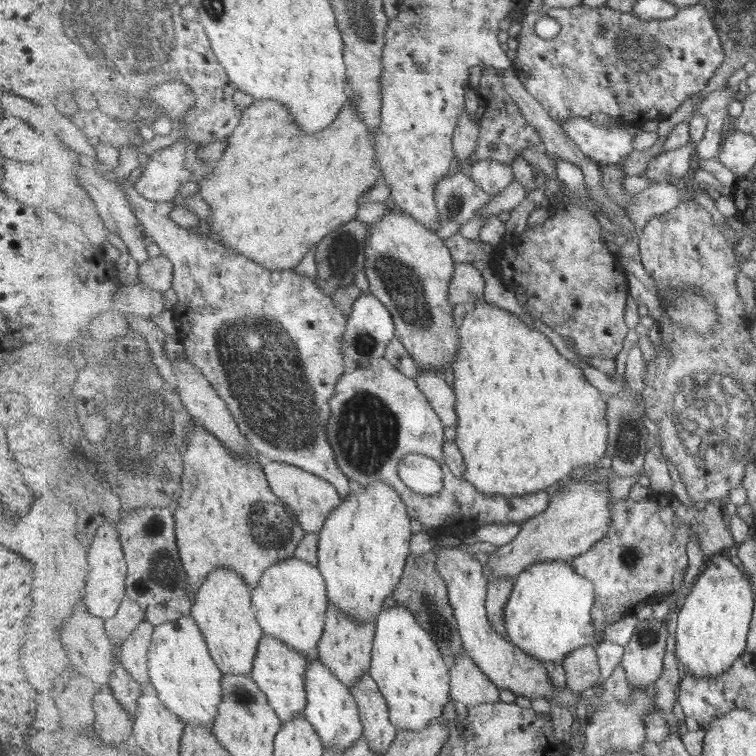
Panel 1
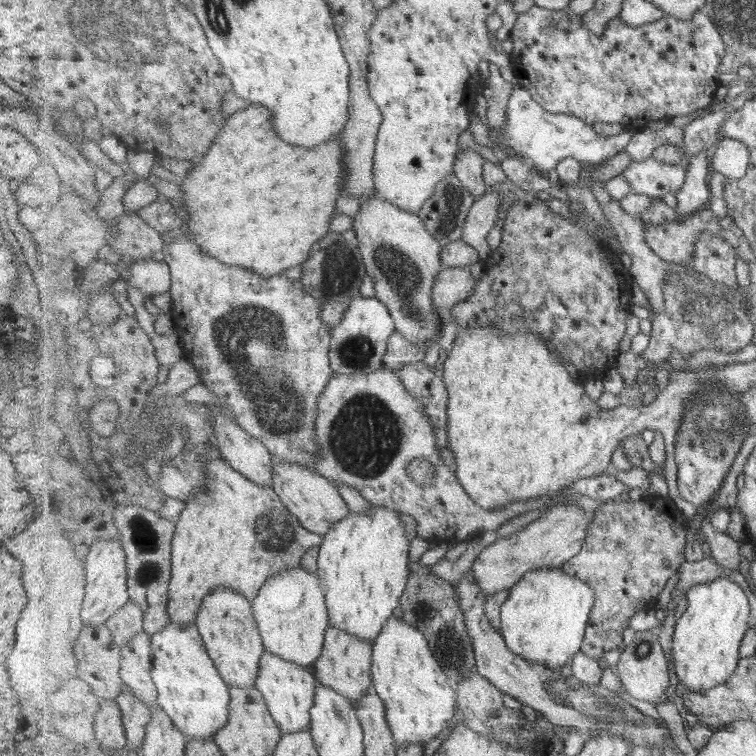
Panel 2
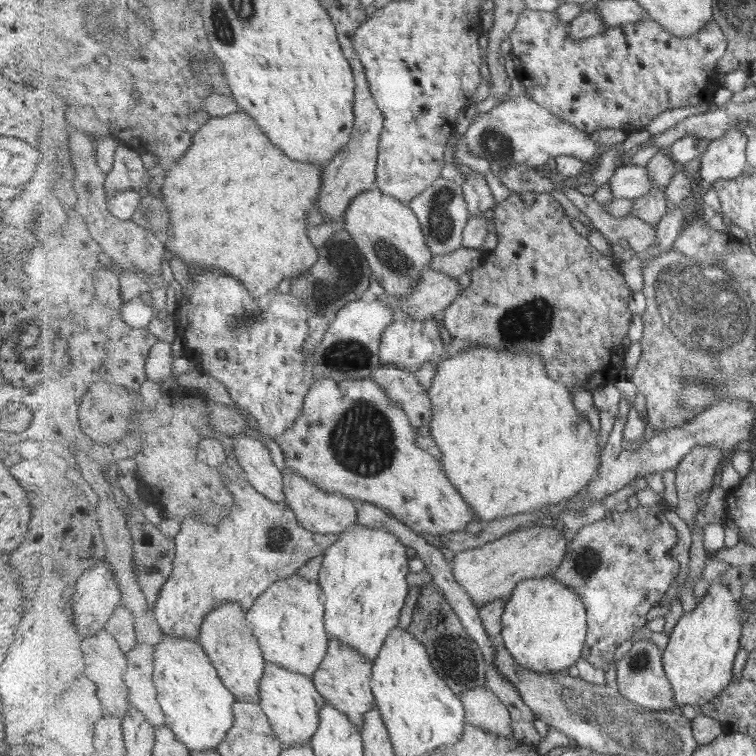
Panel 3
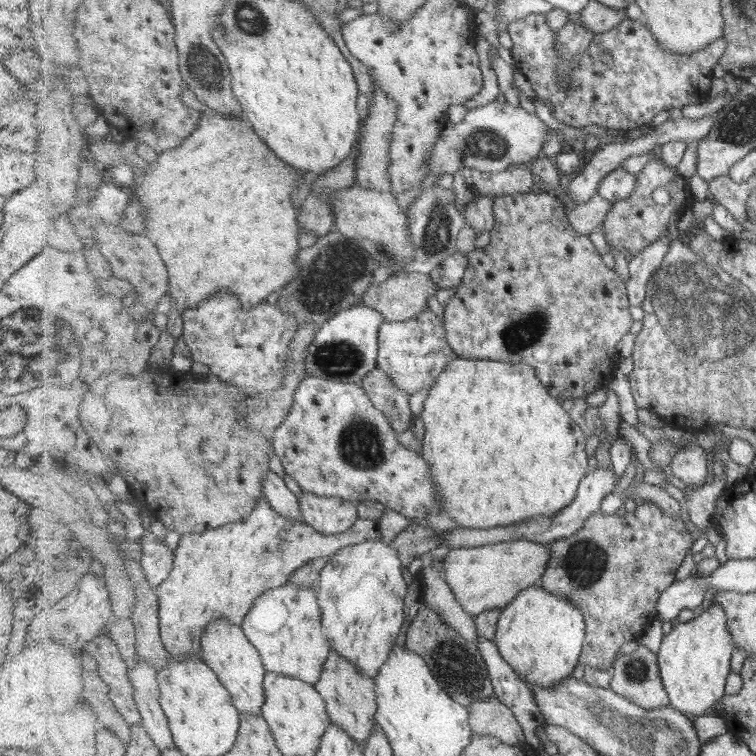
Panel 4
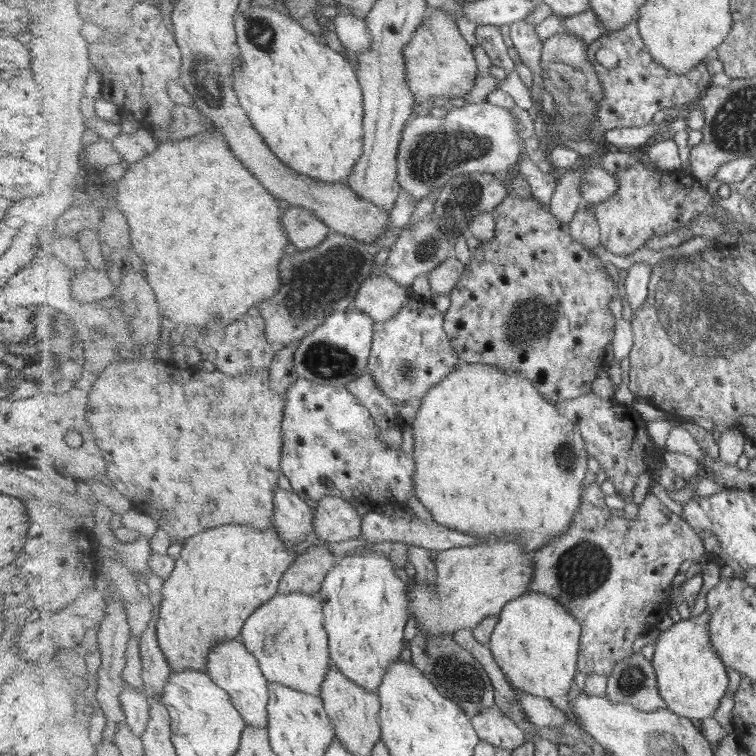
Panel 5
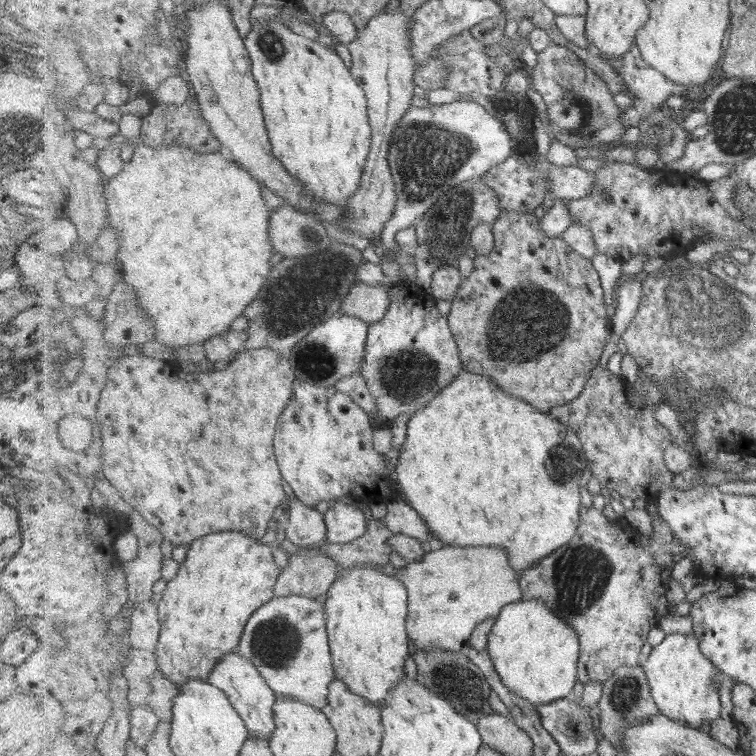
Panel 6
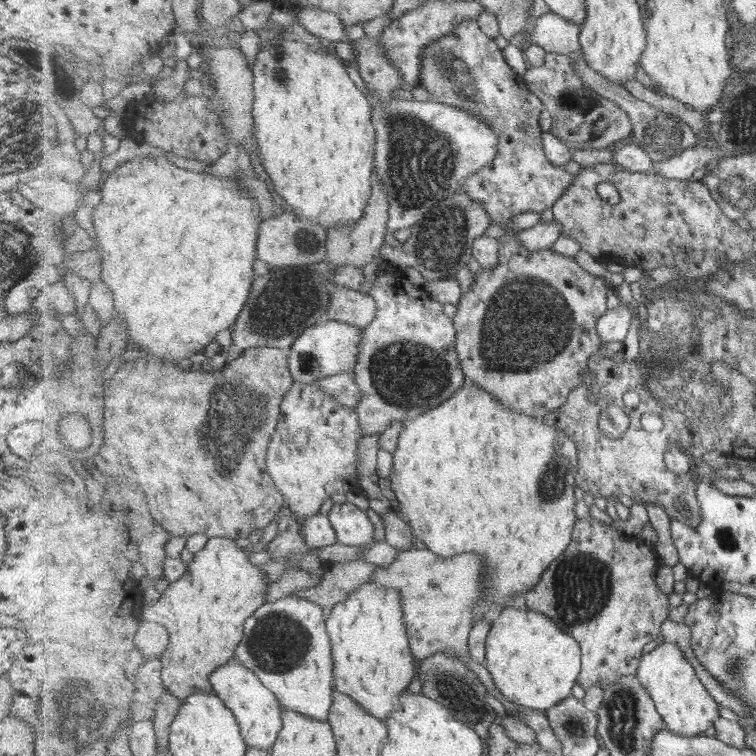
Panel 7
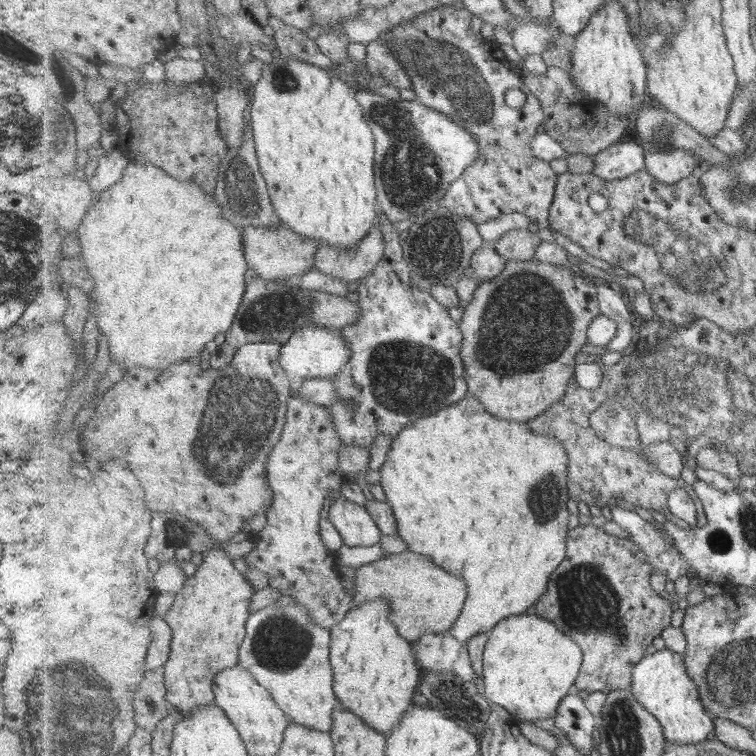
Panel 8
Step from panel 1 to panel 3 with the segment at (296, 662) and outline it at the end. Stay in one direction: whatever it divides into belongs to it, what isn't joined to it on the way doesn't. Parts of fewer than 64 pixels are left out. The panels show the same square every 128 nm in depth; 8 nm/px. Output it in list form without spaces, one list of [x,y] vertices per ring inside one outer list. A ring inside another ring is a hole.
[[[266,662],[264,678],[260,684],[260,704],[272,722],[273,730],[283,744],[283,750],[287,750],[299,744],[312,742],[313,735],[320,727],[320,710],[323,710],[327,700],[311,676],[291,672],[289,669],[281,668],[279,664]]]

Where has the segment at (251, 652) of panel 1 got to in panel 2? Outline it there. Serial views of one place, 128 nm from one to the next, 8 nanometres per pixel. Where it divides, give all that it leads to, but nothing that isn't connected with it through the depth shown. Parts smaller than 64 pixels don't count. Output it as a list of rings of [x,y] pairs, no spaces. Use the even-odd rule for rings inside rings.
[[[217,588],[204,597],[196,625],[204,638],[204,646],[214,660],[225,682],[239,688],[255,687],[261,658],[266,649],[260,626],[252,610],[252,599],[233,588]]]

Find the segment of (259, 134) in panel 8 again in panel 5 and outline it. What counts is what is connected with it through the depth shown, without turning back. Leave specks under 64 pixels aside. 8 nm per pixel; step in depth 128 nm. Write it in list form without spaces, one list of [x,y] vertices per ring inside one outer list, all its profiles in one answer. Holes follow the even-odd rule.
[[[249,6],[242,12],[237,11],[234,16],[236,20],[236,30],[238,33],[238,44],[242,54],[238,57],[238,70],[236,71],[236,90],[240,94],[241,105],[252,116],[253,125],[265,137],[269,147],[273,149],[279,159],[291,169],[294,169],[302,176],[307,176],[320,181],[321,183],[343,183],[347,184],[349,178],[353,175],[356,165],[360,162],[361,154],[364,152],[365,144],[365,108],[364,108],[364,90],[360,85],[354,65],[349,64],[339,52],[333,50],[328,45],[319,44],[317,37],[311,32],[307,32],[299,22],[294,20],[290,14],[284,14],[268,8],[267,6]]]

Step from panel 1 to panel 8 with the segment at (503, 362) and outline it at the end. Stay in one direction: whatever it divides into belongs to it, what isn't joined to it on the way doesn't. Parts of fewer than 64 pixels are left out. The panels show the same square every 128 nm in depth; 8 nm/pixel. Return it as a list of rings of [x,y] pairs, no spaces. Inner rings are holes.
[[[474,394],[461,399],[459,403],[452,404],[433,416],[417,419],[407,425],[393,440],[393,446],[383,467],[379,470],[380,486],[388,499],[389,505],[394,509],[394,516],[398,525],[398,534],[407,544],[408,550],[429,556],[440,568],[445,566],[447,572],[453,572],[454,576],[463,578],[467,583],[469,592],[465,601],[465,608],[457,623],[453,625],[451,635],[457,640],[468,643],[477,634],[488,634],[501,620],[513,615],[527,612],[533,604],[547,592],[551,576],[560,568],[561,562],[568,556],[569,510],[569,450],[565,448],[559,438],[545,437],[533,431],[529,422],[517,422],[513,420],[501,420],[485,408],[485,404]]]

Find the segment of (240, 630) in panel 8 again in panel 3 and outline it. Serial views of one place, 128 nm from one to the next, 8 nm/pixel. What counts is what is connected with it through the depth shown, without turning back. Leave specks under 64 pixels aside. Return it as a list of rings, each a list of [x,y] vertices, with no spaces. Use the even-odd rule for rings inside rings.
[[[245,477],[231,482],[227,480],[224,488],[228,488],[236,502],[231,515],[217,525],[208,524],[200,516],[191,516],[182,523],[179,534],[174,538],[174,570],[161,589],[154,614],[167,636],[199,642],[201,626],[209,612],[229,602],[241,602],[248,611],[272,584],[298,574],[312,558],[324,555],[340,540],[335,534],[313,533],[305,529],[293,509],[269,500]]]

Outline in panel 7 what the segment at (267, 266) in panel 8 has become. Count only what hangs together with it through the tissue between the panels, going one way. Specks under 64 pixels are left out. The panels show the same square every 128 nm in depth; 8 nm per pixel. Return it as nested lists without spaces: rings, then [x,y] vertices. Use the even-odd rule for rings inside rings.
[[[285,211],[262,222],[257,241],[257,259],[268,264],[271,270],[295,266],[308,266],[325,261],[327,257],[328,229],[301,219],[297,214]]]

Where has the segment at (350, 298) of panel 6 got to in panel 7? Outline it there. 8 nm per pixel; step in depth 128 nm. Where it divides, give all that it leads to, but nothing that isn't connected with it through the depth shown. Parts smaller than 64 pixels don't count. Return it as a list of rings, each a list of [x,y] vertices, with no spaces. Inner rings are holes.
[[[338,286],[325,319],[347,322],[364,329],[377,315],[377,302],[370,292]]]

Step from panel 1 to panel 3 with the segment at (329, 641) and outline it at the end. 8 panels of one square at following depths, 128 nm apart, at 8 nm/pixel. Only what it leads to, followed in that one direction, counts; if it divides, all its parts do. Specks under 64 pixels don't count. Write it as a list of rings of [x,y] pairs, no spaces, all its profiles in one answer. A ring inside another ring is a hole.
[[[331,638],[328,655],[325,656],[319,670],[312,676],[316,687],[326,700],[347,714],[349,720],[359,728],[365,724],[365,714],[371,712],[376,704],[376,696],[372,689],[372,666],[373,663],[367,656],[361,656],[361,652]]]

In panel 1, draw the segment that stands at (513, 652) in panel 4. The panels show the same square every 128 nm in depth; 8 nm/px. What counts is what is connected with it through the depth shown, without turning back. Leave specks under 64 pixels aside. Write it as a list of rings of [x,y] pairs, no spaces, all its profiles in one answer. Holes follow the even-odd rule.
[[[563,560],[532,564],[514,581],[513,592],[505,607],[506,639],[546,664],[561,663],[571,652],[586,645],[597,645],[600,636],[611,644],[625,647],[637,631],[639,621],[634,615],[627,614],[621,620],[605,625],[601,633],[592,614],[596,603],[595,586],[571,565]]]

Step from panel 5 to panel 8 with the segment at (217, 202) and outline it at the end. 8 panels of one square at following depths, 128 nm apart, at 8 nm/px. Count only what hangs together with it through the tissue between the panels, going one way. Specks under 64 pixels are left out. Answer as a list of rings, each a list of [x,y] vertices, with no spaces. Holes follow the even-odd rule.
[[[135,160],[129,161],[121,179],[102,190],[91,206],[93,208],[89,210],[89,214],[84,215],[83,219],[77,223],[81,224],[81,228],[79,228],[81,238],[79,240],[81,240],[83,254],[85,254],[85,262],[89,264],[88,272],[95,278],[95,284],[97,284],[95,286],[97,290],[93,291],[93,296],[97,300],[97,312],[95,312],[94,306],[92,306],[91,312],[94,315],[97,314],[95,317],[99,332],[107,340],[111,359],[117,362],[125,373],[127,370],[139,366],[161,371],[177,361],[189,358],[197,359],[203,348],[207,348],[210,344],[213,345],[215,336],[228,332],[240,312],[241,303],[248,290],[245,272],[250,268],[248,258],[245,256],[244,230],[239,226],[233,226],[229,220],[223,218],[223,210],[217,204],[214,194],[205,192],[205,188],[201,188],[201,184],[187,180],[181,181],[179,178],[169,175],[157,165],[140,164]]]

